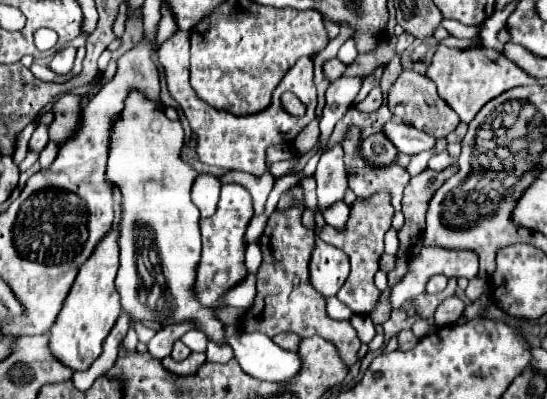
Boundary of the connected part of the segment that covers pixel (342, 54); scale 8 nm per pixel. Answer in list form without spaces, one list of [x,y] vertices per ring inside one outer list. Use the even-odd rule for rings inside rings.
[[[348,39],[348,41],[340,47],[340,51],[338,51],[338,59],[340,59],[342,63],[346,63],[346,65],[350,65],[350,63],[356,59],[356,47],[354,47],[352,39]]]

